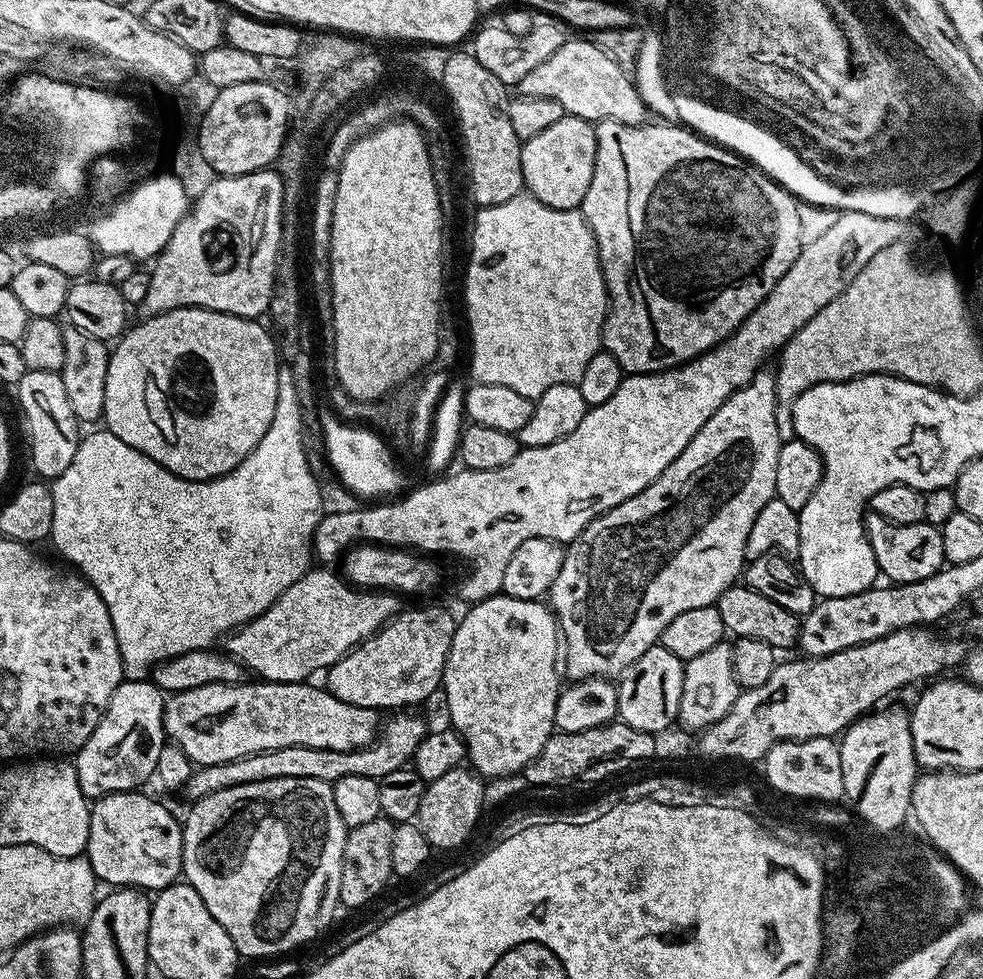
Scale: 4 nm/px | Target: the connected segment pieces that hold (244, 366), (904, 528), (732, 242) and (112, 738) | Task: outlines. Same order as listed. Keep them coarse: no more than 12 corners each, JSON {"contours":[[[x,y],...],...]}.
{"contours":[[[255,319],[133,323],[103,423],[213,480],[262,442],[282,360]],[[935,523],[895,524],[862,527],[879,575],[922,582],[945,567]],[[679,123],[595,125],[603,351],[664,372],[794,266],[798,200]],[[121,680],[74,763],[89,798],[130,792],[166,743],[165,693]]]}

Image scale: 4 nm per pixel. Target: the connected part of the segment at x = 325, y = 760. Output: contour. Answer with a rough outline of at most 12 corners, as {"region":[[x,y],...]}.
{"region":[[400,710],[353,752],[282,746],[197,767],[188,802],[274,778],[379,782],[424,741]]}

